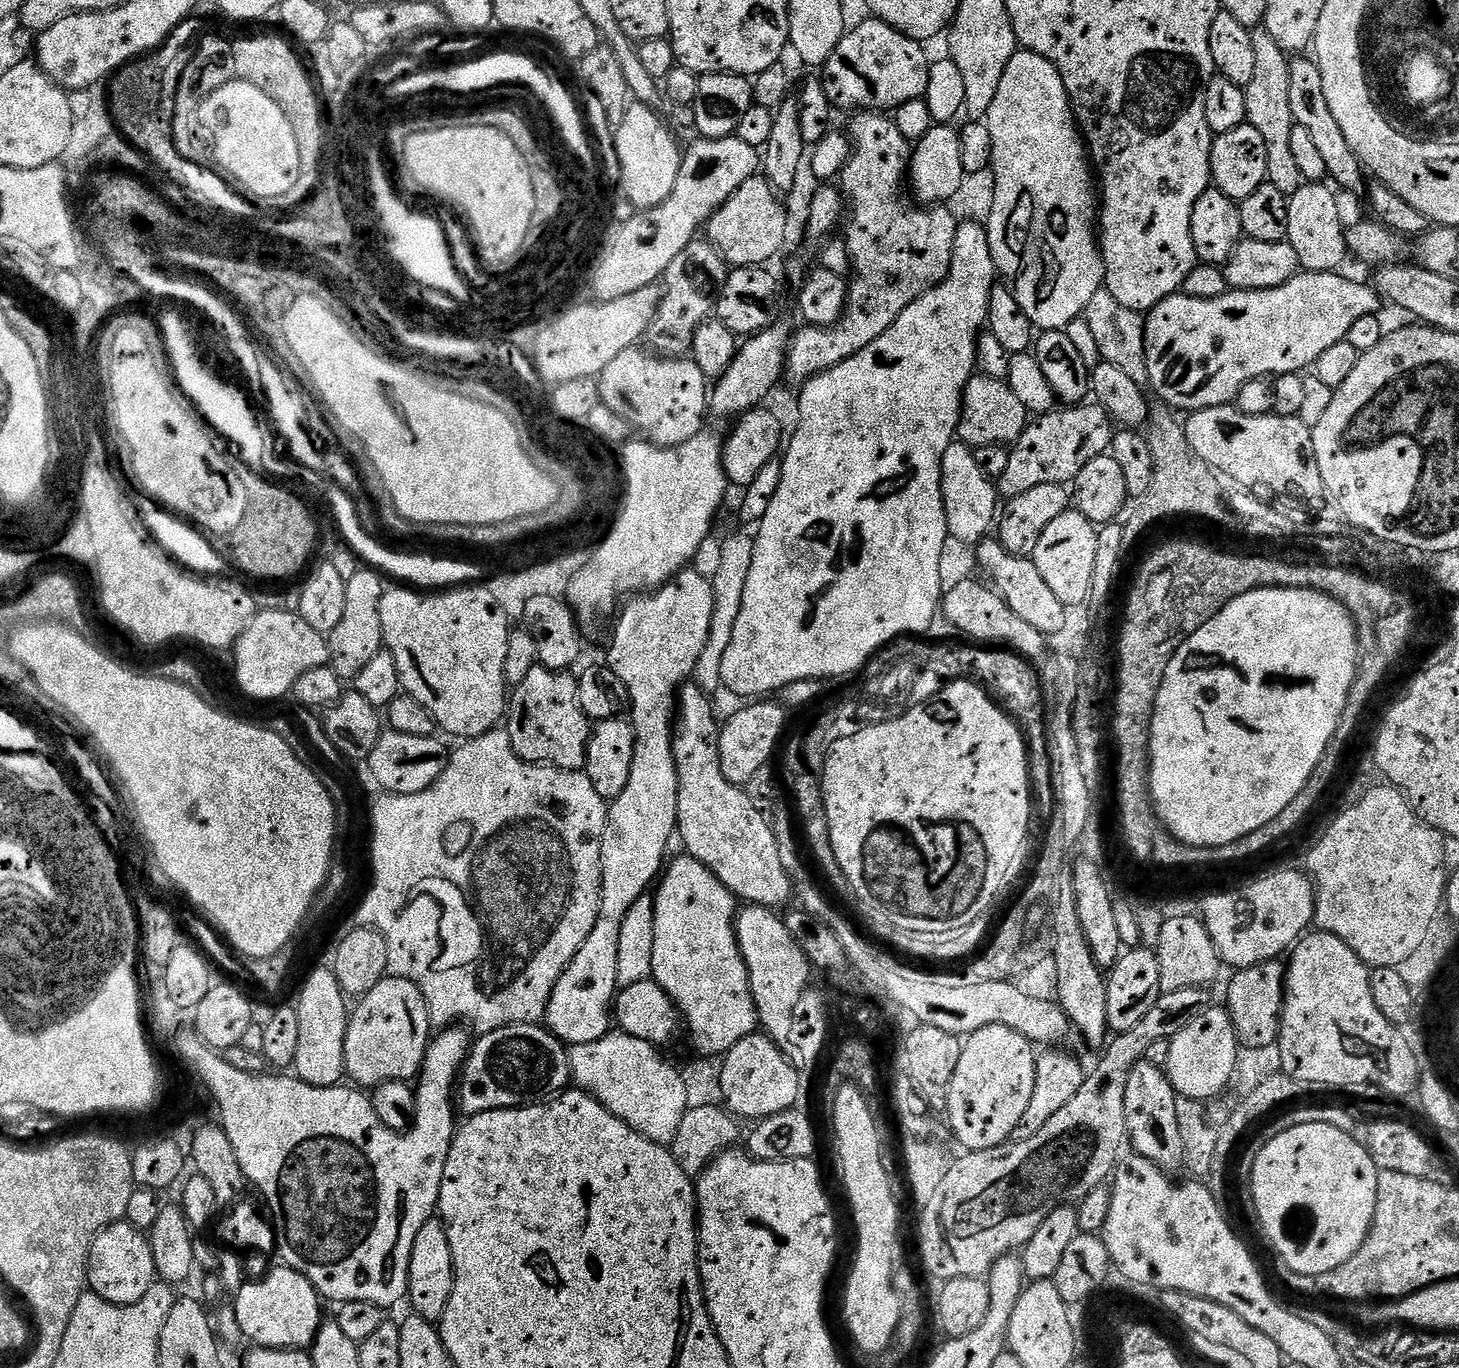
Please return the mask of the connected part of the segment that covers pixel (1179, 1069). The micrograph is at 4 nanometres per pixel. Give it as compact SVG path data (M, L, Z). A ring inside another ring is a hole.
M1227 1007L1204 1008L1198 1018L1170 1038L1170 1062L1166 1071L1177 1097L1211 1102L1223 1088L1229 1087L1241 1047Z

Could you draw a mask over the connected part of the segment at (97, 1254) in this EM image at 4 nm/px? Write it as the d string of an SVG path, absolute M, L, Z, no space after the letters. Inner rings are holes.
M127 1222L111 1224L97 1236L92 1243L92 1249L88 1255L88 1282L87 1287L96 1292L103 1300L111 1304L133 1304L150 1290L152 1284L157 1283L158 1277L154 1266L154 1254L148 1245L147 1235L139 1228L133 1228Z

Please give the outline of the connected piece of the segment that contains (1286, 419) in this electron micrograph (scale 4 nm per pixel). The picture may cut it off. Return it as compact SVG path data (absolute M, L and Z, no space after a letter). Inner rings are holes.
M1232 404L1210 406L1191 413L1183 421L1186 442L1190 442L1190 450L1202 458L1217 473L1229 476L1240 488L1247 490L1251 484L1272 484L1272 488L1288 488L1288 492L1320 492L1322 474L1318 470L1318 462L1314 458L1314 442L1312 429L1301 422L1299 416L1247 416L1242 414Z

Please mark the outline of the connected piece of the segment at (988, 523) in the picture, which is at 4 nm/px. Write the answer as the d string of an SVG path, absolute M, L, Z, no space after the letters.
M954 442L942 454L942 502L946 510L948 534L961 542L975 546L993 531L998 520L998 488L978 466L975 451L967 444Z

